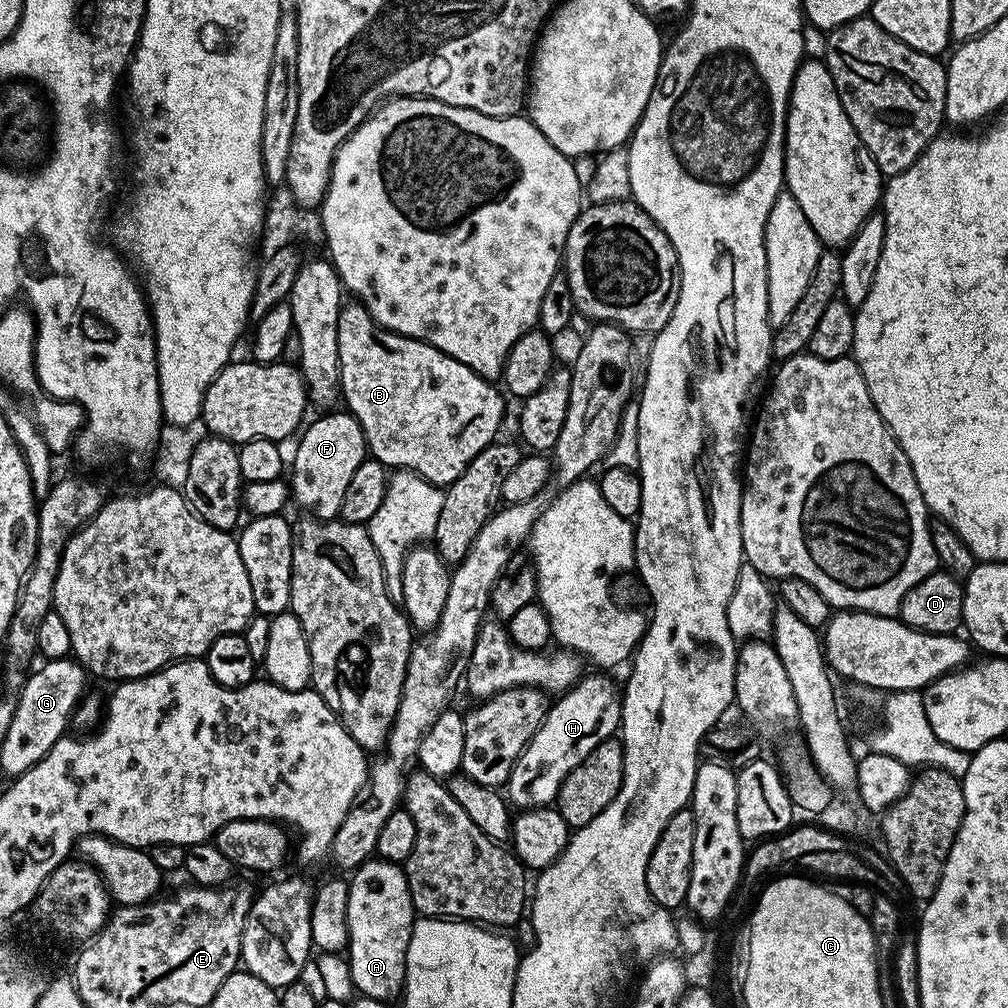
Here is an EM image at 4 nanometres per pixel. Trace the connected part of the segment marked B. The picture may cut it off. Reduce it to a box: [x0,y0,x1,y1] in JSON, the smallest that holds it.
[338,302,504,486]

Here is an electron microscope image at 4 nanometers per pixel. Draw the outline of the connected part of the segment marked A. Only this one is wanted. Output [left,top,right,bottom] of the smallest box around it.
[346,858,414,1000]

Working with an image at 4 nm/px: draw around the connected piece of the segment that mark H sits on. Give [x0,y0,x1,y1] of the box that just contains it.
[506,675,622,809]

